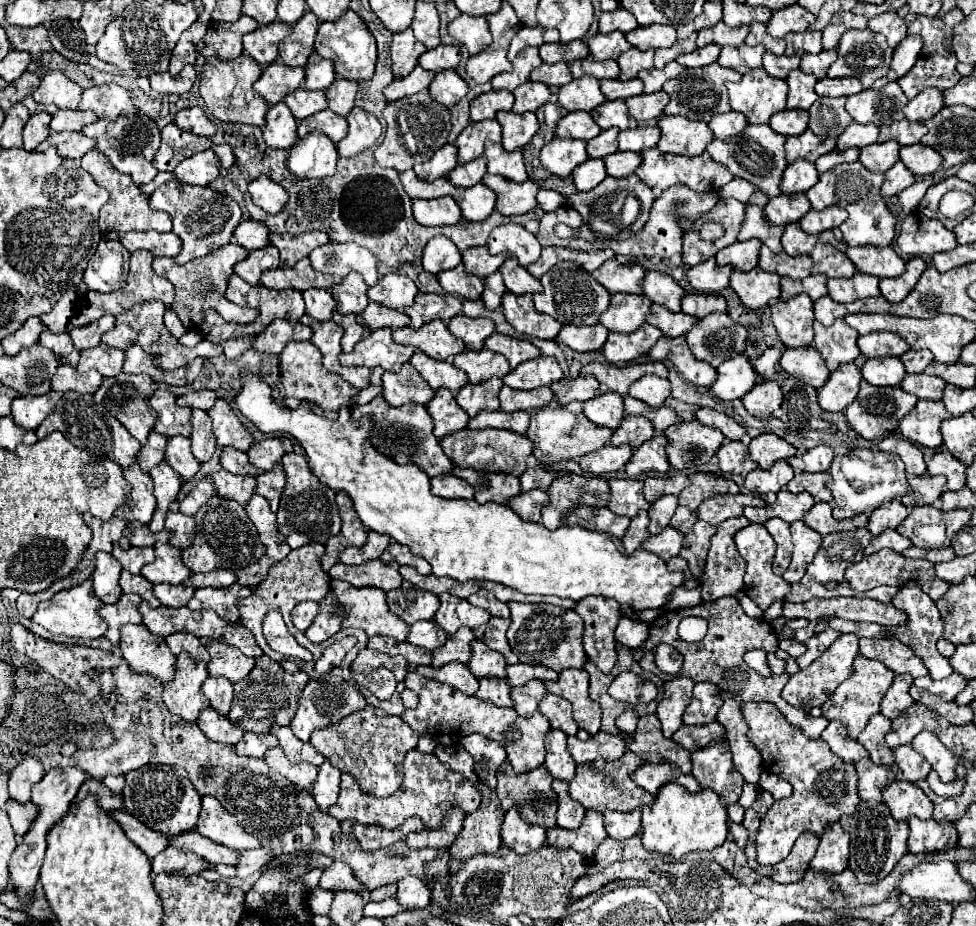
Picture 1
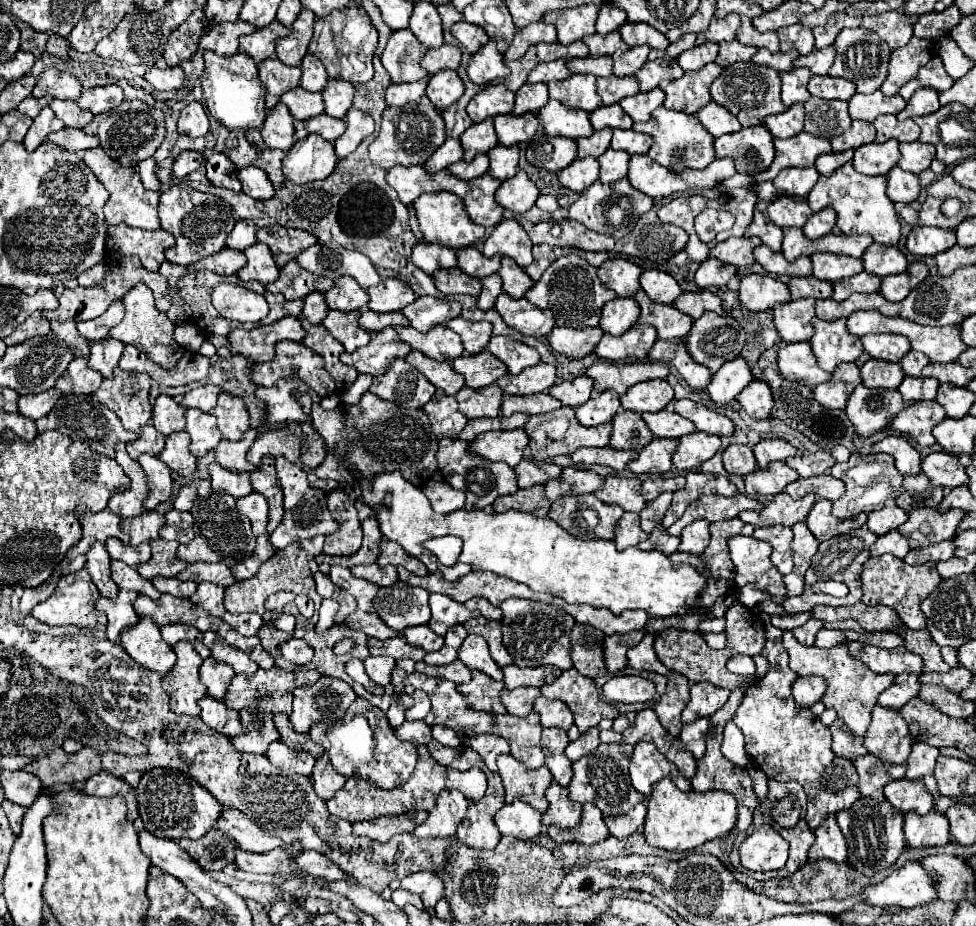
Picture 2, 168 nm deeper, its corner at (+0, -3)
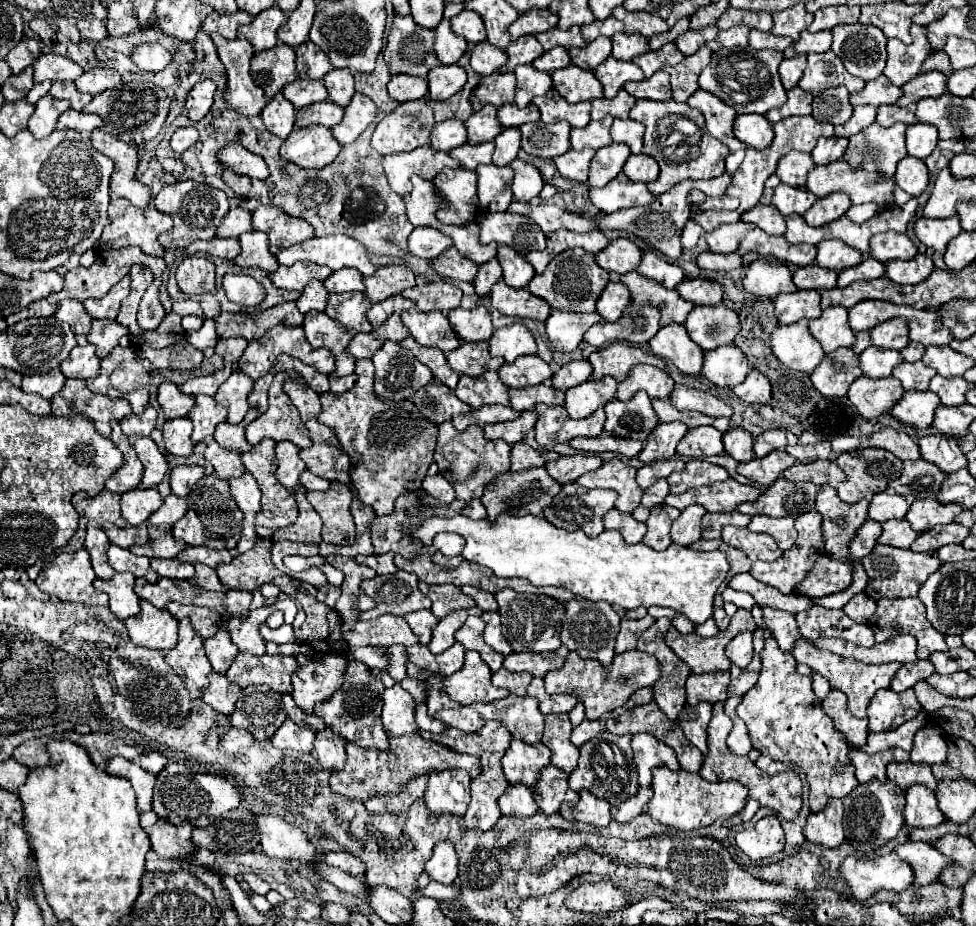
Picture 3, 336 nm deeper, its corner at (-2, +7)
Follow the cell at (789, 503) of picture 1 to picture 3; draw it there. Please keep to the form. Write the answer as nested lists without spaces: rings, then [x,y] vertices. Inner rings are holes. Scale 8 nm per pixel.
[[[777,479],[755,503],[753,515],[771,515],[771,517],[797,517],[801,513],[815,509],[815,485],[791,483],[787,479]]]

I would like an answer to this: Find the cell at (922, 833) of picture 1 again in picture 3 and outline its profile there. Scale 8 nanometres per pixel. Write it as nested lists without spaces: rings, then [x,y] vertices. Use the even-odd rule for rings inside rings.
[[[913,785],[905,791],[905,809],[903,817],[909,827],[937,827],[945,821],[945,815],[941,813],[937,805],[937,797],[933,791],[925,789],[925,785]]]

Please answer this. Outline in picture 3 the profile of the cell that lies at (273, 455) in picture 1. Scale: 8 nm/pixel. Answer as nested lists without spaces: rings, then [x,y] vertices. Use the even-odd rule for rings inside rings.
[[[283,371],[275,375],[269,387],[269,409],[247,427],[247,441],[251,445],[257,445],[261,439],[271,437],[275,441],[291,441],[297,447],[309,447],[305,423],[301,421],[297,407],[283,391],[283,381],[289,377],[299,379],[301,375],[295,371]]]

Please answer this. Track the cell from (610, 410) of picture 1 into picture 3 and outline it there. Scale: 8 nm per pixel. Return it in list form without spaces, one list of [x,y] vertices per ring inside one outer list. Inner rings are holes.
[[[603,377],[601,381],[589,379],[567,391],[565,409],[573,419],[585,419],[599,407],[605,407],[615,399],[617,381],[613,377]]]

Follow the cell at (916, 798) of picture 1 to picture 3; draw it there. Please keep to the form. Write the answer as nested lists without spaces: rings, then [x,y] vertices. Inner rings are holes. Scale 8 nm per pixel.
[[[889,763],[887,765],[887,777],[889,781],[893,781],[897,787],[901,787],[903,791],[909,789],[911,785],[925,785],[931,791],[937,789],[937,779],[931,773],[929,765],[917,765],[917,763]]]

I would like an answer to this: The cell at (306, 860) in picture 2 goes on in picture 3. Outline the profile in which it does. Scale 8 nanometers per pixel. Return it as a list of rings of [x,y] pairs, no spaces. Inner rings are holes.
[[[329,851],[329,853],[323,853],[323,861],[327,865],[337,865],[339,869],[345,869],[347,873],[353,873],[357,877],[361,877],[365,873],[365,865],[357,857],[349,855],[345,851]]]

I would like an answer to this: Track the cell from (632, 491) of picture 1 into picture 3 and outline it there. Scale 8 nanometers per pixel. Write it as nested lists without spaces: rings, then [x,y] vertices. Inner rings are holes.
[[[611,459],[611,461],[603,463],[597,471],[589,471],[589,473],[581,475],[577,479],[577,483],[583,487],[609,487],[609,489],[617,491],[619,499],[617,499],[615,507],[619,511],[631,513],[643,497],[643,489],[637,485],[635,473],[637,473],[635,467],[629,467],[621,459]]]

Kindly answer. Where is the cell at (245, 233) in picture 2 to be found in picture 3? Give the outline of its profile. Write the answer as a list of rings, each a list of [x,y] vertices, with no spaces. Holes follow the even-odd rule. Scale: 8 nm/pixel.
[[[233,205],[225,221],[221,221],[217,229],[217,237],[239,237],[241,233],[251,233],[251,231],[253,231],[251,211]]]

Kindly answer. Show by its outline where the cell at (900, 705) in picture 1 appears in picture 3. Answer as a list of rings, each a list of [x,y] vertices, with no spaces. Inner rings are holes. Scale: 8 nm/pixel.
[[[917,661],[917,663],[905,663],[897,675],[891,681],[891,689],[893,691],[905,691],[909,687],[913,687],[917,681],[927,679],[933,673],[933,665],[931,661]]]

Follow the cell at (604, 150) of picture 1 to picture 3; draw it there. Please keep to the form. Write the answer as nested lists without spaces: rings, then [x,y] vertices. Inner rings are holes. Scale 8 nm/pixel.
[[[607,115],[607,117],[599,119],[599,121],[591,121],[583,129],[571,129],[571,147],[575,151],[581,151],[585,147],[601,149],[605,145],[611,145],[613,143],[613,139],[609,135],[611,123],[613,123],[613,117]]]

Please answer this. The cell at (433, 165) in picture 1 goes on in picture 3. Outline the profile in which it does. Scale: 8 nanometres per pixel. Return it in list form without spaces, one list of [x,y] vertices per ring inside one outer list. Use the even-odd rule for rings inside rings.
[[[447,119],[435,125],[433,137],[431,137],[431,149],[449,153],[455,147],[461,147],[467,143],[467,131],[465,125],[457,119]]]

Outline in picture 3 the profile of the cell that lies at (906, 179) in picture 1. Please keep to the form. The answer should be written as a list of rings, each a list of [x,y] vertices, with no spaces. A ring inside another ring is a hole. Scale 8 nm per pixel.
[[[905,157],[897,163],[897,173],[895,173],[895,183],[909,193],[911,197],[917,197],[925,191],[925,187],[929,185],[929,175],[927,175],[927,167],[921,159],[915,157]]]

